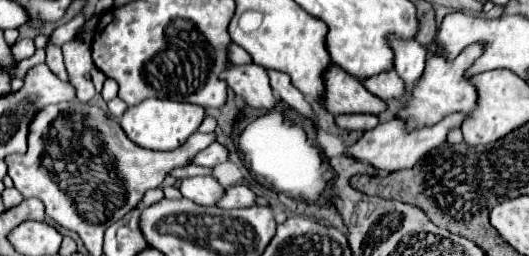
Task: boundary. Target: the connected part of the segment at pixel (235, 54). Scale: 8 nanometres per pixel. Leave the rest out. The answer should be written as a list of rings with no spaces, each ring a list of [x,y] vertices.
[[[231,45],[231,49],[229,49],[229,59],[231,59],[235,65],[249,65],[249,63],[253,63],[251,57],[247,55],[247,51],[241,49],[239,45]]]

